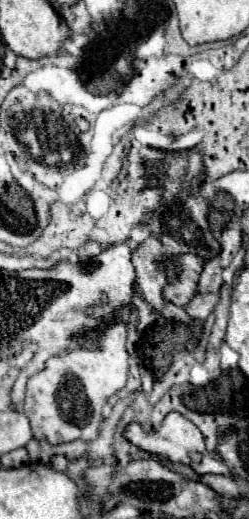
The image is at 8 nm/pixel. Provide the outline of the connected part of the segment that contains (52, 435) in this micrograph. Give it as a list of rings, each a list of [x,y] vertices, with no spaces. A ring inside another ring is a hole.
[[[123,320],[103,324],[93,332],[91,346],[73,346],[49,358],[45,368],[27,380],[23,414],[29,418],[35,438],[45,438],[51,444],[97,438],[103,404],[127,382],[129,354],[125,350],[125,334]]]

